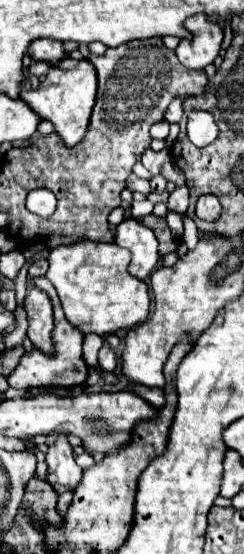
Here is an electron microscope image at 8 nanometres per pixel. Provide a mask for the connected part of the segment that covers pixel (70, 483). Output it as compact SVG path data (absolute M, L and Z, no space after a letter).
M58 438L46 454L48 462L48 482L54 486L58 494L70 492L78 486L82 478L82 468L74 460L74 450L68 438Z

